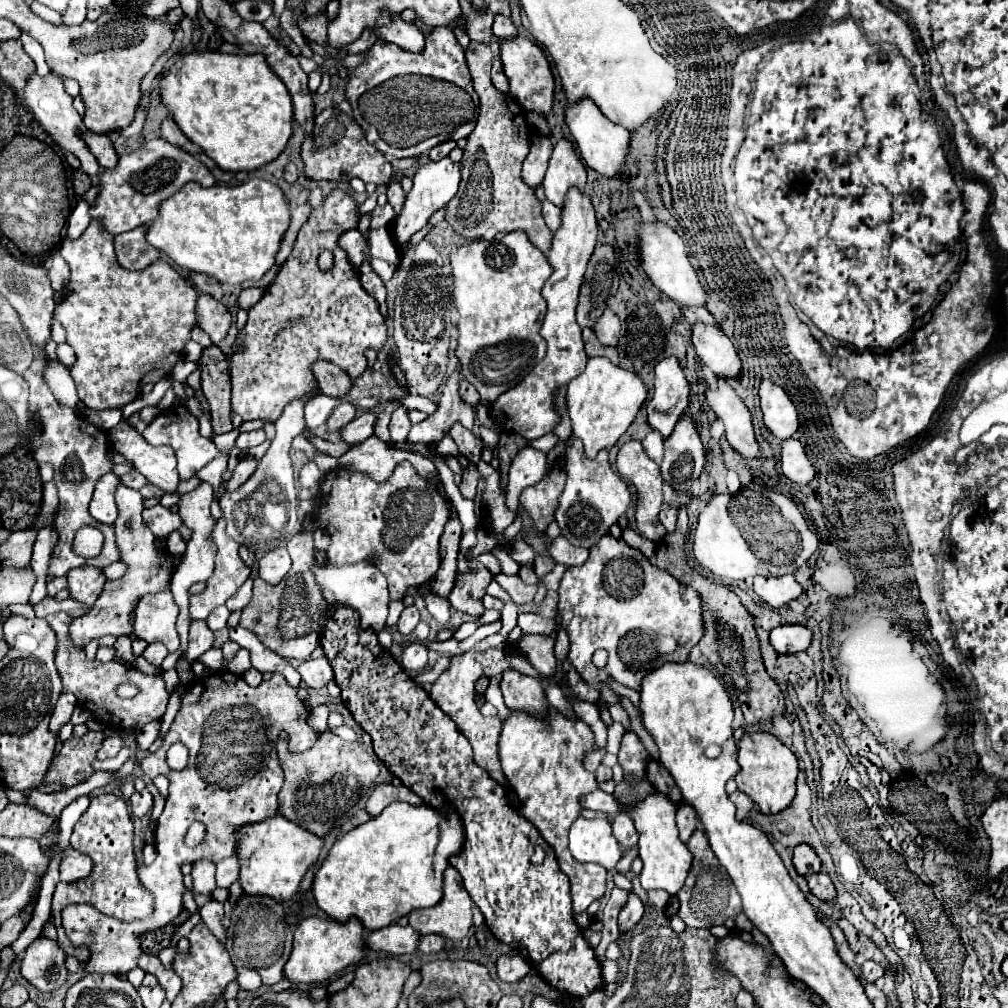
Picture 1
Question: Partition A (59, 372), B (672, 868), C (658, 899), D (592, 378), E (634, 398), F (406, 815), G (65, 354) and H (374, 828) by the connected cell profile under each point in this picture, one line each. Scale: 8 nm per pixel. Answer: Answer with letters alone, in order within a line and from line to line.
A
B
C
D E
F H
G

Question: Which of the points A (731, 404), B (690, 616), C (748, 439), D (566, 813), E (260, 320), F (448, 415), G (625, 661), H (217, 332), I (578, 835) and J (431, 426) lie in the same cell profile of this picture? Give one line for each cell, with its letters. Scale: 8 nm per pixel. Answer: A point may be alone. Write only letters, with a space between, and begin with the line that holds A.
A C
B G
D
E
F J
H
I

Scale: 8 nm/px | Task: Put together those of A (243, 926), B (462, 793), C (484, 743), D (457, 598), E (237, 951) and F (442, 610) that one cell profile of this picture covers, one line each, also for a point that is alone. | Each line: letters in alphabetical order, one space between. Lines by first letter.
A E
B
C
D
F

